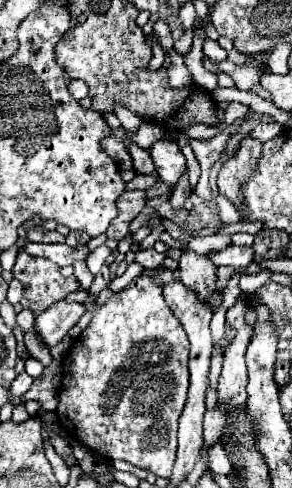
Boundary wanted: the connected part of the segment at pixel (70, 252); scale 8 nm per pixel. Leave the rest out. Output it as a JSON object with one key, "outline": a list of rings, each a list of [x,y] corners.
{"outline":[[[26,241],[24,247],[20,247],[20,251],[26,251],[30,255],[38,255],[38,257],[46,257],[50,261],[54,261],[56,265],[64,267],[64,265],[72,265],[78,259],[86,259],[88,257],[88,247],[86,245],[78,245],[78,247],[68,247],[66,243],[32,243]]]}

